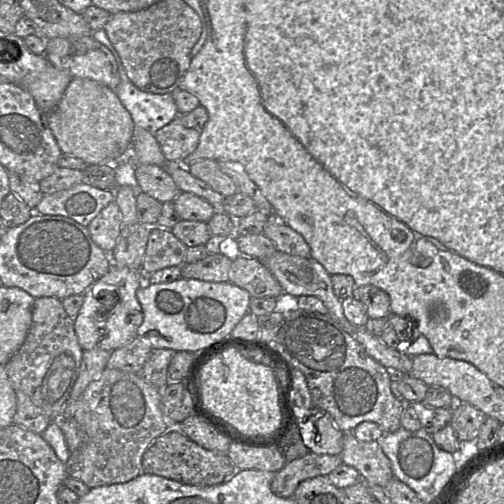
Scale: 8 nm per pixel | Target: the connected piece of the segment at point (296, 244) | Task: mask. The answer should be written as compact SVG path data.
M274 215L265 223L262 234L273 241L278 251L303 258L311 256L310 246L305 239Z

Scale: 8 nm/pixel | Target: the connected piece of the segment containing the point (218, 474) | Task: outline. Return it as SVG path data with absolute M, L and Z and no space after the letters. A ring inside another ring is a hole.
M166 431L154 439L142 458L143 474L161 476L182 484L210 487L222 484L236 475L236 467L227 454L207 450L181 431Z

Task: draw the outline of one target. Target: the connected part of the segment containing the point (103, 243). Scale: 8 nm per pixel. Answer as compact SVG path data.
M116 201L104 207L87 229L94 243L106 253L110 253L122 229L122 215Z

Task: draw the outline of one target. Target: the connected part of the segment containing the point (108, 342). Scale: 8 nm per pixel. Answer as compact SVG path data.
M112 264L105 275L87 288L83 293L83 304L74 319L75 333L83 351L92 349L115 351L137 336L137 329L143 321L143 312L136 292L144 283L145 275L141 269Z

